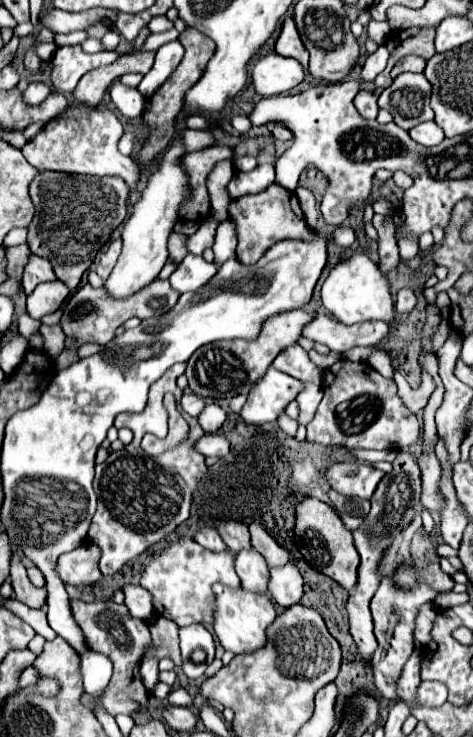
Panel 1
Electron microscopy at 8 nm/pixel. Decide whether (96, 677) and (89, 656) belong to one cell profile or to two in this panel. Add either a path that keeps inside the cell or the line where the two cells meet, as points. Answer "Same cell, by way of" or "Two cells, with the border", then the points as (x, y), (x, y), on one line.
Same cell, by way of (95, 667)

